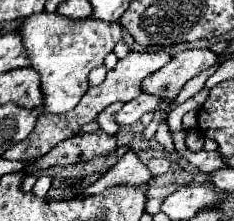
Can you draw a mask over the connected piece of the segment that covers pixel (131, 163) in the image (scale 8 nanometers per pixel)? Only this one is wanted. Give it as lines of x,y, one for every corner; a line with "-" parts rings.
130,148
108,174
104,174
92,186
82,190
78,194
78,198
86,198
86,196
92,196
92,194
102,194
102,190
108,190
110,186
118,186
118,184
150,184
152,178
154,178
152,172
146,168
146,164
140,162
136,152

